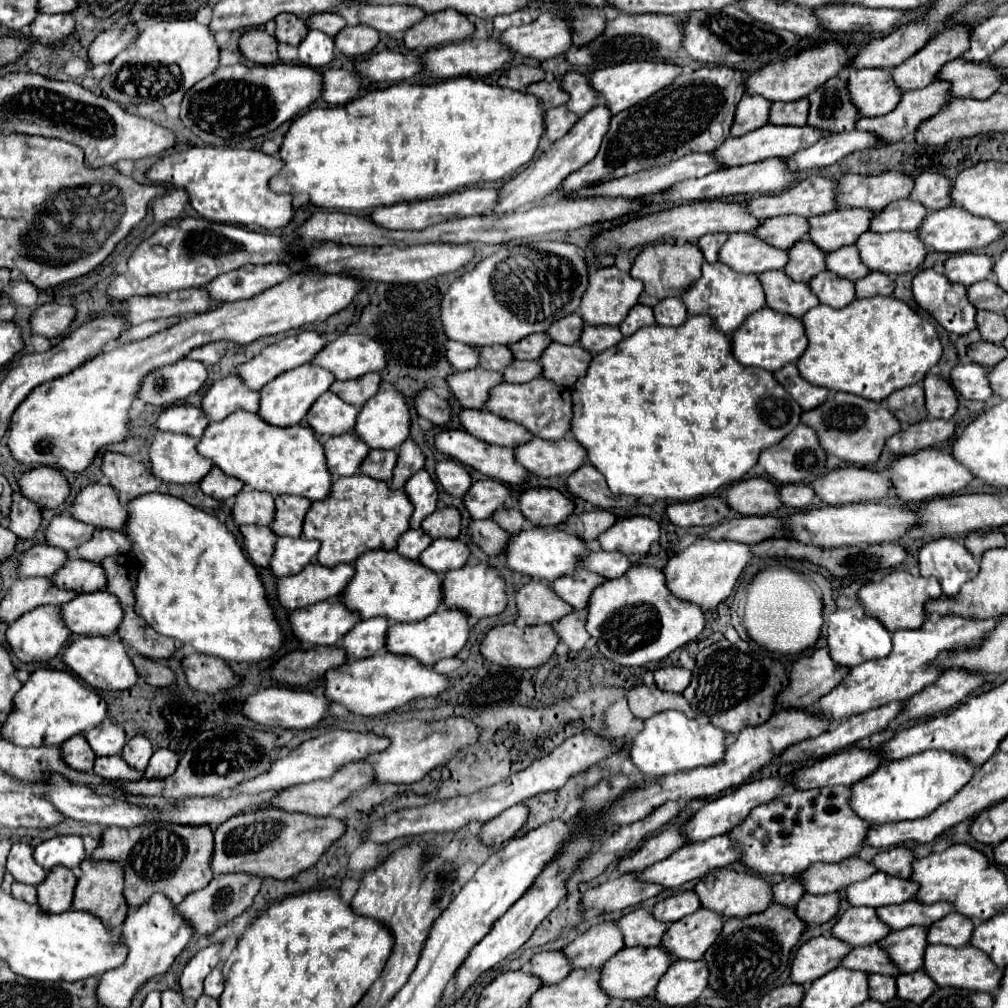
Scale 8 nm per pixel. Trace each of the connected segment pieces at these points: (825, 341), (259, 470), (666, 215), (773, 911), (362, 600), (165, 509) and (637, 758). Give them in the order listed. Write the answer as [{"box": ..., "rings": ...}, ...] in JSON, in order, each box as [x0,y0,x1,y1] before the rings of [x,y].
[{"box":[796,297,942,401],"rings":[[[894,297],[856,299],[854,303],[842,309],[818,305],[802,317],[802,323],[806,327],[810,345],[804,355],[796,361],[800,375],[814,385],[832,391],[854,393],[870,401],[884,401],[894,391],[924,381],[928,369],[934,367],[942,357],[942,343],[936,327],[928,319],[912,311],[904,301],[898,301]]]},{"box":[198,411,332,501],"rings":[[[238,411],[208,427],[208,433],[198,443],[198,453],[252,489],[268,491],[276,497],[288,493],[316,501],[328,497],[332,491],[332,473],[326,465],[324,445],[306,425],[276,427],[264,423],[256,413]]]},{"box":[590,201,762,267],"rings":[[[696,201],[696,203],[688,203],[688,205],[676,205],[672,209],[666,209],[666,211],[658,211],[658,213],[652,213],[652,215],[646,215],[646,217],[640,217],[640,219],[634,219],[634,221],[628,221],[626,225],[622,227],[616,227],[604,235],[600,235],[594,243],[594,247],[590,249],[596,263],[600,267],[606,267],[606,265],[612,265],[614,263],[614,255],[620,247],[628,247],[628,249],[634,249],[634,247],[640,247],[644,243],[652,243],[656,239],[680,239],[680,241],[694,241],[700,239],[702,235],[706,233],[720,233],[720,231],[726,231],[726,233],[736,233],[736,231],[756,231],[758,225],[762,223],[762,219],[756,219],[754,215],[748,213],[748,209],[742,205],[742,203],[724,203],[724,201]]]},{"box":[704,905,806,1005],"rings":[[[770,905],[766,911],[726,919],[716,943],[704,955],[710,971],[710,987],[734,1005],[758,1005],[770,989],[788,983],[792,967],[792,951],[802,937],[806,923],[796,915],[796,909]]]},{"box":[342,549,442,623],"rings":[[[374,549],[356,561],[356,575],[344,589],[342,601],[352,611],[358,611],[362,619],[386,615],[398,623],[422,621],[442,603],[442,579],[416,559],[408,559],[396,551]]]},{"box":[126,493,286,663],"rings":[[[148,493],[128,503],[126,533],[134,541],[132,553],[142,561],[138,585],[134,589],[136,613],[140,613],[160,635],[188,643],[198,653],[216,655],[234,663],[260,663],[280,651],[286,635],[274,615],[262,579],[232,531],[228,531],[216,515],[196,509],[172,495]]]},{"box":[630,711,726,775],"rings":[[[662,711],[644,721],[642,731],[632,739],[630,759],[646,775],[668,775],[684,769],[696,769],[700,765],[712,765],[724,757],[726,733],[714,725],[700,727],[694,719],[688,719],[680,711]]]}]

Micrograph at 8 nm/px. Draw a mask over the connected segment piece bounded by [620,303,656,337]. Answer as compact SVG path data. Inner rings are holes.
M638 303L638 305L628 313L628 317L620 323L620 331L622 331L624 337L630 337L630 335L634 335L638 329L648 327L648 325L654 325L654 323L656 323L656 319L654 319L654 309L648 307L648 305L640 305L640 303Z

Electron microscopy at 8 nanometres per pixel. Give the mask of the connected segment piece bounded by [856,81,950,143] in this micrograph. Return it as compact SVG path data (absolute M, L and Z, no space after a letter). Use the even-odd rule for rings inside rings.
M936 81L924 89L902 93L900 103L888 115L860 117L856 121L856 129L874 133L880 141L896 143L912 137L916 127L928 117L936 115L940 105L944 105L946 101L950 101L950 97L948 93L944 93L944 85Z

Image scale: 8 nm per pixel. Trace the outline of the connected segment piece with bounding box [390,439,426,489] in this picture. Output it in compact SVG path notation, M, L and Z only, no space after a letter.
M406 439L404 445L400 445L400 453L398 453L398 465L394 469L394 479L392 479L392 485L394 489L400 489L408 477L412 477L416 471L420 471L424 467L424 453L420 451L420 447L412 441L412 439Z

